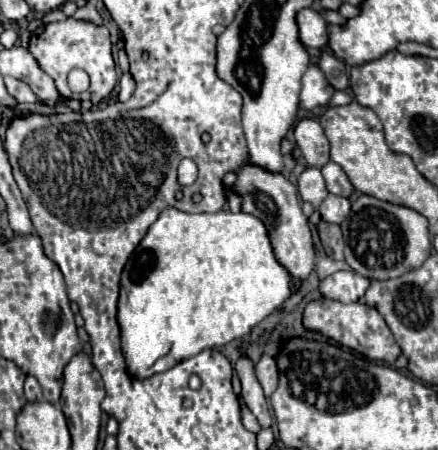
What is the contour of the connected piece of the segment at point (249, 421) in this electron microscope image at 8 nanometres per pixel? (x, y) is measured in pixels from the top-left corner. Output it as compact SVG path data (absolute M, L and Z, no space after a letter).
M242 405L242 425L244 425L248 431L252 431L252 433L258 433L258 431L260 431L260 425L258 425L256 417L250 413L250 409L248 409L246 405Z

